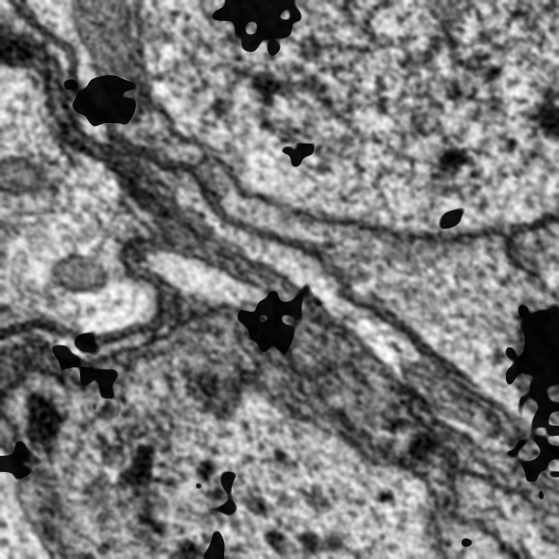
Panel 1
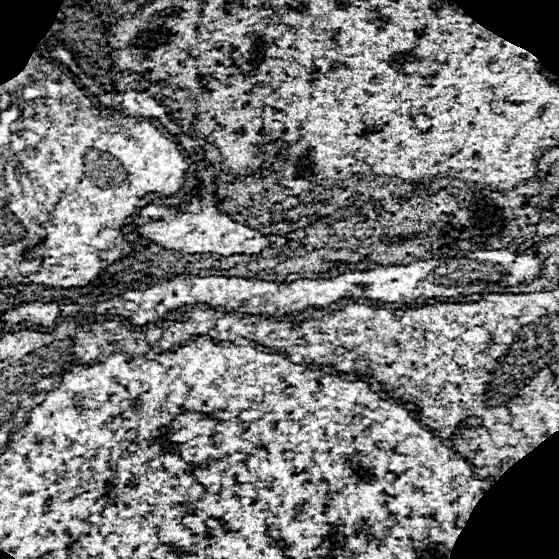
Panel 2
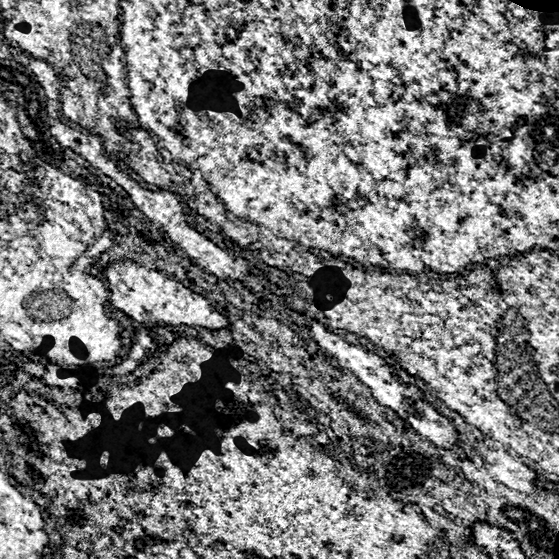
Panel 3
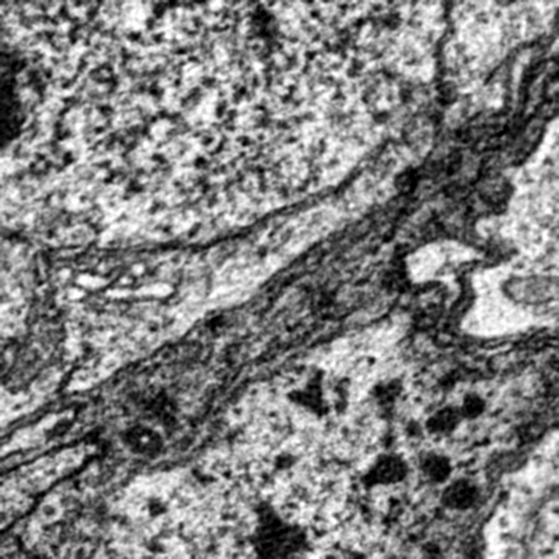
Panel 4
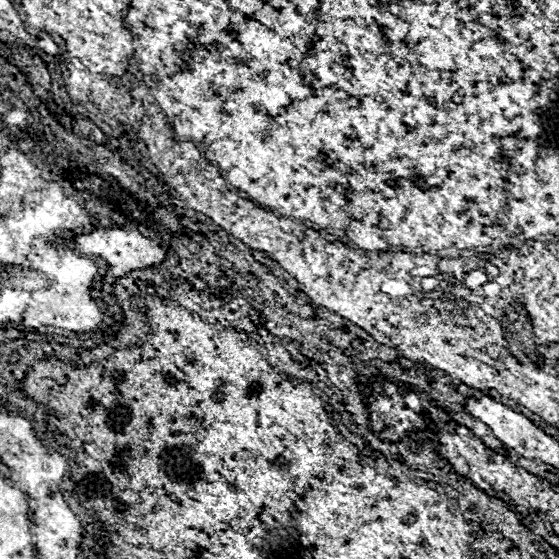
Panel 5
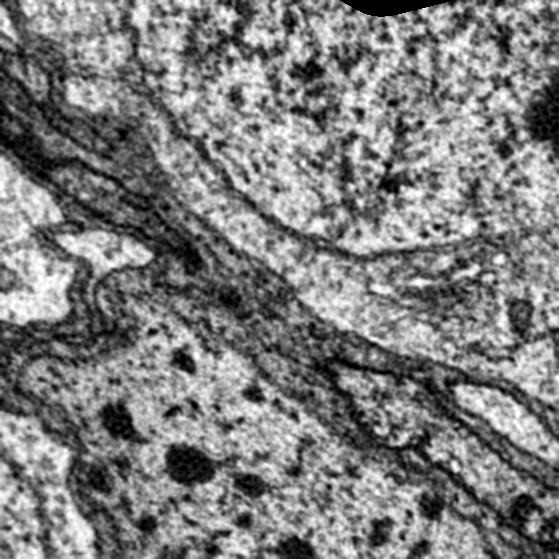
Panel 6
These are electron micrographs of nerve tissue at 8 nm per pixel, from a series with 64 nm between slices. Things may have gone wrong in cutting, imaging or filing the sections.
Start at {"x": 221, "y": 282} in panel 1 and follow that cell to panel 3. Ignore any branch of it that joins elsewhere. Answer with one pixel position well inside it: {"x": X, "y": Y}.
{"x": 147, "y": 296}

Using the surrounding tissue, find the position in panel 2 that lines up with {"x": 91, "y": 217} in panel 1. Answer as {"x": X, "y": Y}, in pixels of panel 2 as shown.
{"x": 89, "y": 232}

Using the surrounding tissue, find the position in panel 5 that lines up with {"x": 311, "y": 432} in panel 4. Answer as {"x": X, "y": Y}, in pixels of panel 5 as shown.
{"x": 248, "y": 426}

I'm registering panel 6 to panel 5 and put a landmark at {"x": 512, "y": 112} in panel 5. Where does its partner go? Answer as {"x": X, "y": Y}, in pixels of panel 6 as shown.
{"x": 511, "y": 109}

